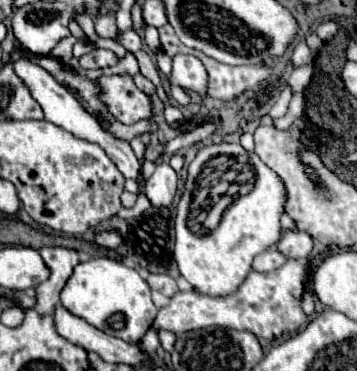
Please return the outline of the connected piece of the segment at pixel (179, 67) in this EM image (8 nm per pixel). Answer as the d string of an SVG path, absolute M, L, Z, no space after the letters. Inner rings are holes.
M175 55L173 69L169 75L173 85L179 85L187 91L195 91L199 95L207 93L207 71L203 63L193 55Z

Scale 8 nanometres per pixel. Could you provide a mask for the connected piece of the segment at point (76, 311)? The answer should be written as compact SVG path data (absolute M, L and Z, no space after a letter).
M95 257L75 265L61 291L61 305L89 325L127 343L139 343L157 315L147 281L135 269L107 257Z

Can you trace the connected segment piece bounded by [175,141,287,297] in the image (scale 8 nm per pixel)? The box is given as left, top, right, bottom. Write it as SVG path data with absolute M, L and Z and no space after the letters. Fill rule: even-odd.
M229 141L201 147L187 169L187 183L185 183L185 191L179 199L177 217L175 217L175 261L179 265L181 275L197 291L207 293L207 295L219 297L219 295L229 295L231 291L235 291L235 287L239 287L239 283L243 283L243 279L251 271L253 257L279 241L279 237L281 237L279 221L281 221L281 215L285 213L285 203L287 203L287 191L285 191L283 181L255 153L247 153L241 145L229 143ZM229 151L233 151L233 153L229 153ZM221 153L223 155L243 155L243 153L249 155L251 165L255 167L255 175L257 175L255 187L247 195L235 199L235 203L231 203L225 209L223 219L219 221L219 225L213 231L203 233L201 227L189 229L187 215L189 215L189 199L195 189L195 179L201 173L203 165L211 157L221 155Z

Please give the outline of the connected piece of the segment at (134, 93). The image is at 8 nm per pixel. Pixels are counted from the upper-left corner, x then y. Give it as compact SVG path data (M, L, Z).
M101 75L95 83L107 111L123 125L153 119L151 97L137 89L131 75Z

